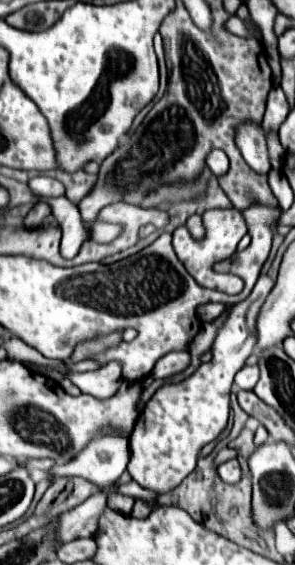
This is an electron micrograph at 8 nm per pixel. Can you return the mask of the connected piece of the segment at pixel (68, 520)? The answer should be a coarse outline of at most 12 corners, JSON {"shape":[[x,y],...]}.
{"shape":[[102,491],[58,517],[56,543],[92,537],[106,507]]}

